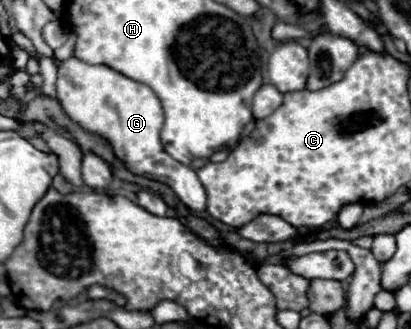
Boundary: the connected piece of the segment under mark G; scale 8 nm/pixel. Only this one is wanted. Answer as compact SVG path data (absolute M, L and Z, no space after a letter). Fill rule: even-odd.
M78 57L60 63L57 79L57 100L70 119L80 123L86 131L106 137L116 157L132 173L170 185L188 209L196 213L206 211L206 191L194 169L172 159L160 143L164 113L160 99L148 85L132 81L108 65L90 65Z

